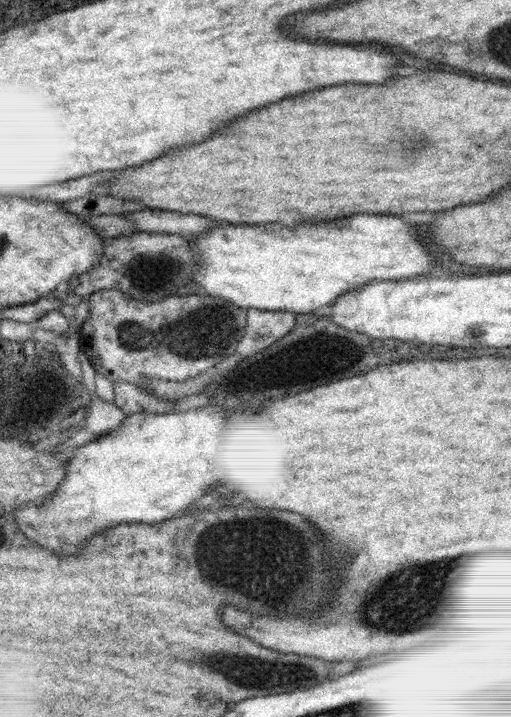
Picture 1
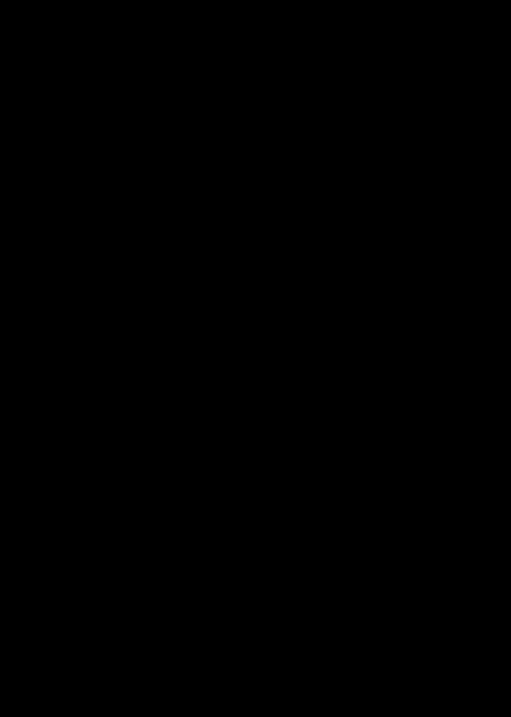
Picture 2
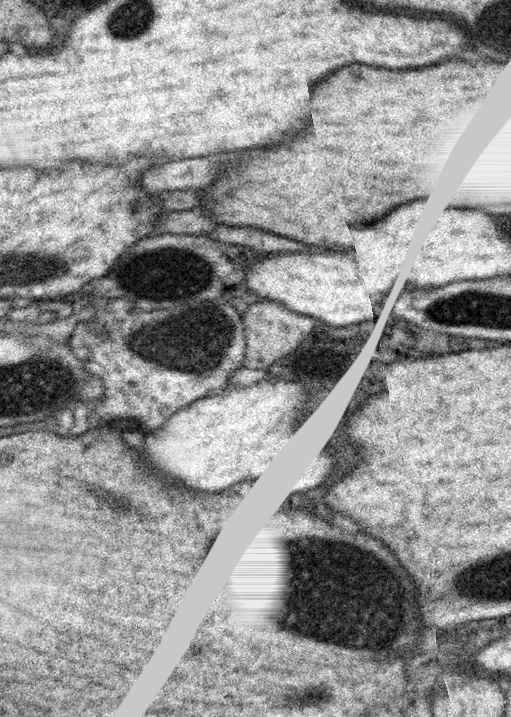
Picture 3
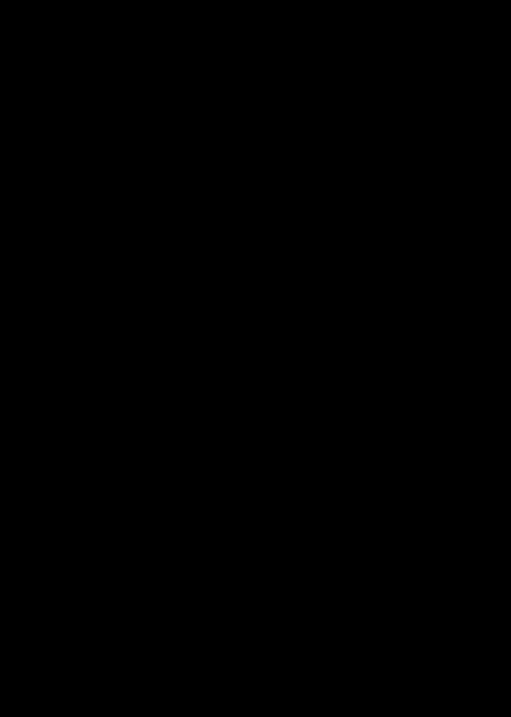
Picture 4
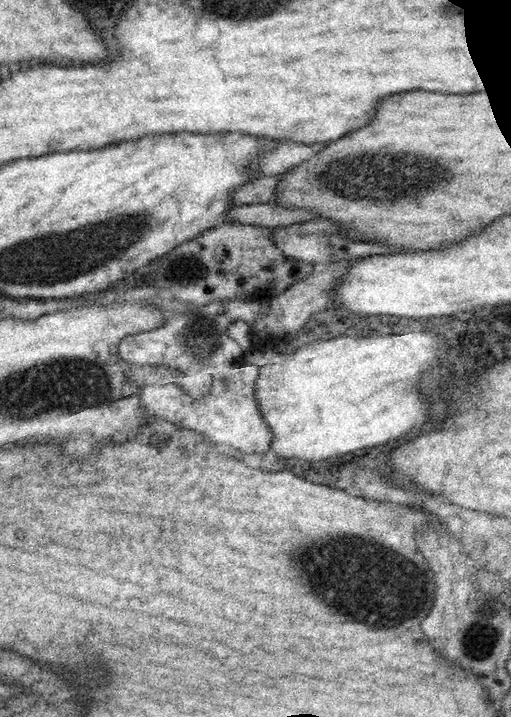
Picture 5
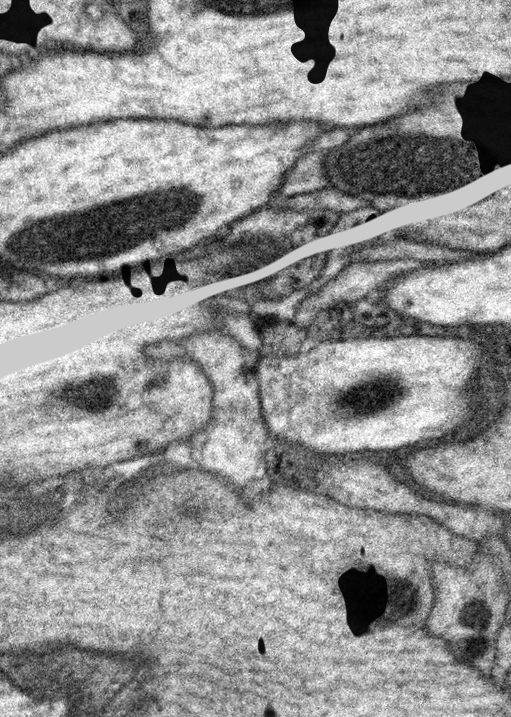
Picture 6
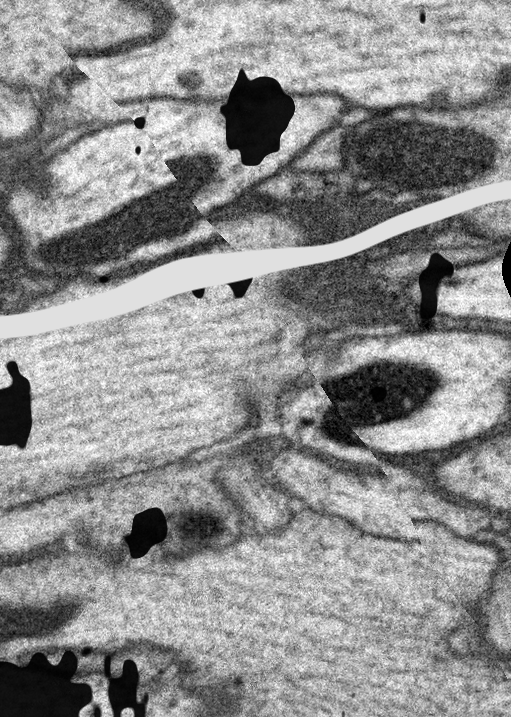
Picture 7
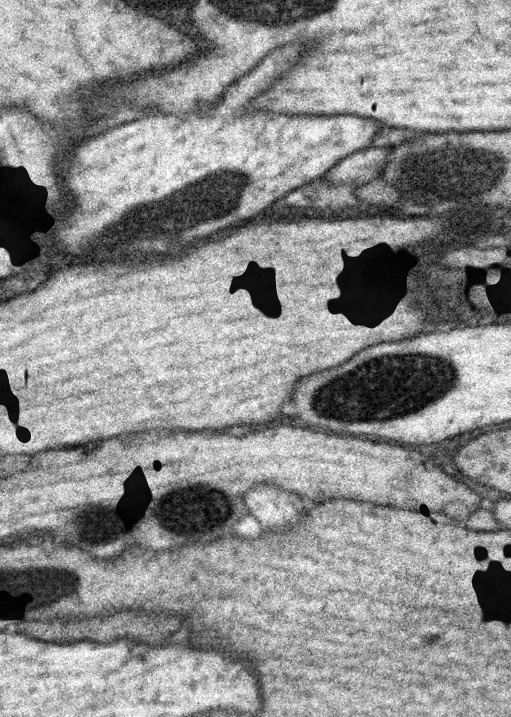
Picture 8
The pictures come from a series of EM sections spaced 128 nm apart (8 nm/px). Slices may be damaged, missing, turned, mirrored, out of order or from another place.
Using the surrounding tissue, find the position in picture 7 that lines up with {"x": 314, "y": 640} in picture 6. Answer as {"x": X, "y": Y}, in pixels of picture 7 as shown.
{"x": 319, "y": 648}

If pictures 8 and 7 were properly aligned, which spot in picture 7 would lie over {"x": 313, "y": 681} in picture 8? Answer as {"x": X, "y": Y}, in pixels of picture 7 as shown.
{"x": 323, "y": 703}

